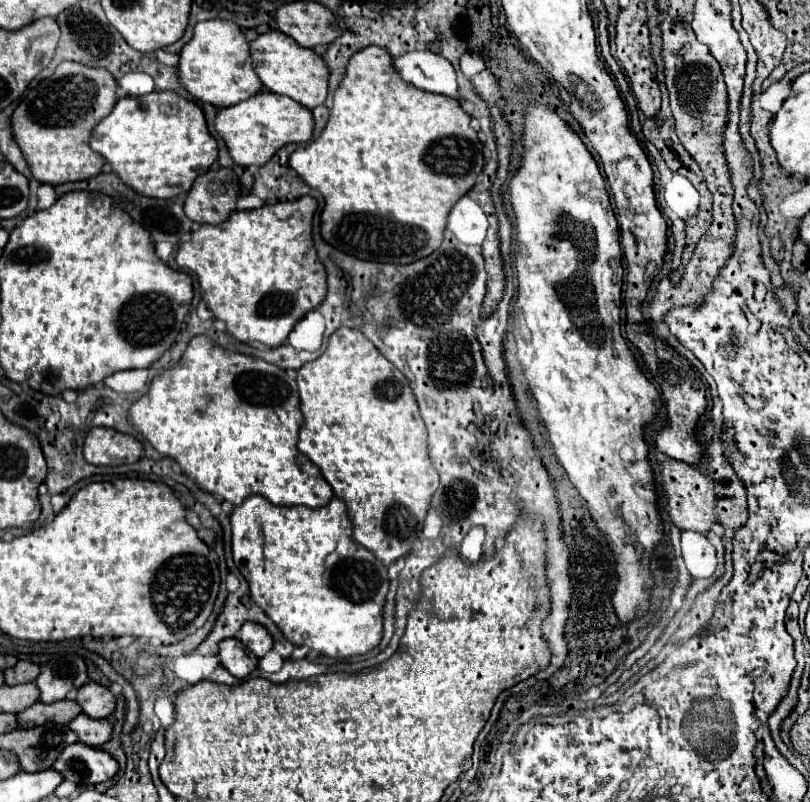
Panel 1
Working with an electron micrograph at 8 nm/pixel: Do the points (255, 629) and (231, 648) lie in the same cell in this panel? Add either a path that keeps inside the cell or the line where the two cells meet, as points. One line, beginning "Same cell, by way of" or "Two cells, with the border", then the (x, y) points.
Two cells, with the border (237, 638), (242, 642), (242, 645), (244, 645), (244, 647), (247, 650), (250, 650), (252, 653), (254, 653), (254, 655), (257, 658), (259, 658)

